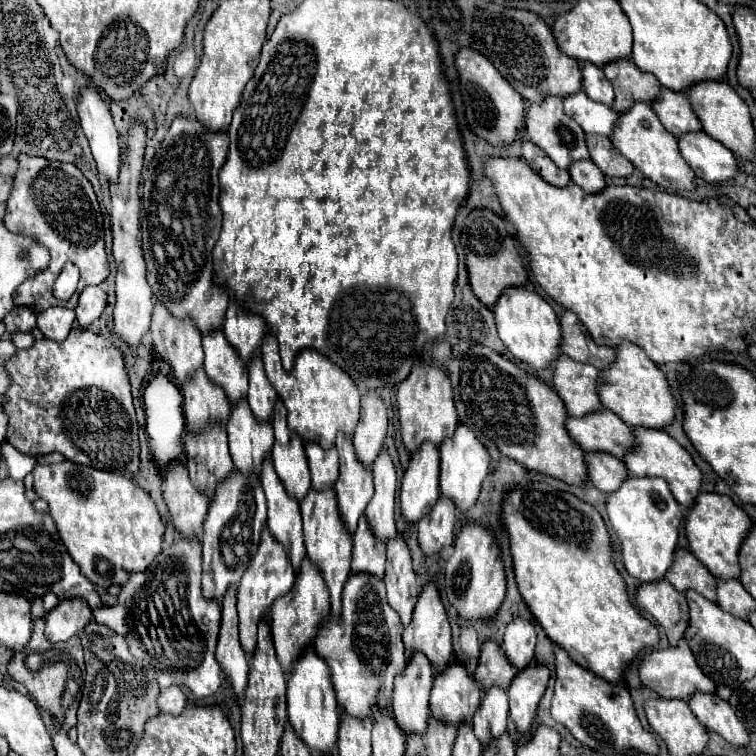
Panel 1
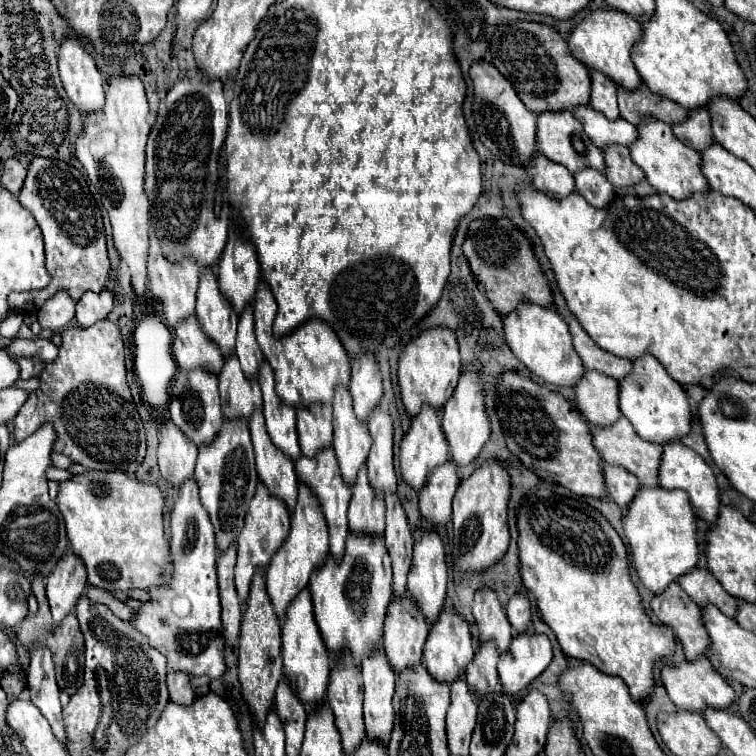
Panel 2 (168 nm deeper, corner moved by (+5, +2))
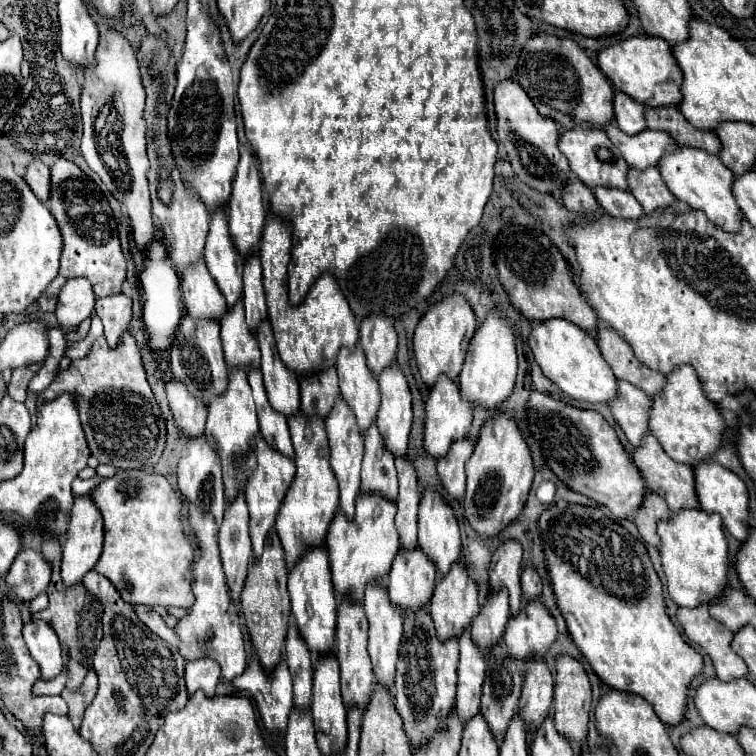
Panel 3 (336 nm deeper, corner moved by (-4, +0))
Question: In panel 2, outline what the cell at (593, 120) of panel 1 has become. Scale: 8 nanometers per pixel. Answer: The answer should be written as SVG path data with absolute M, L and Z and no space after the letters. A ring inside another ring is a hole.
M583 105L575 109L577 119L581 119L585 133L589 135L589 139L599 147L605 149L609 145L633 145L639 137L639 131L635 125L631 125L625 119L605 119L605 115L593 111L593 107Z

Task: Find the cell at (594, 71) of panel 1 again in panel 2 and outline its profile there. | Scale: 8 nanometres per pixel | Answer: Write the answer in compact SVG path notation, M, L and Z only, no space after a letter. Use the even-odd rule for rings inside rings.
M599 71L591 73L591 81L591 107L609 119L619 119L621 115L617 107L617 85Z

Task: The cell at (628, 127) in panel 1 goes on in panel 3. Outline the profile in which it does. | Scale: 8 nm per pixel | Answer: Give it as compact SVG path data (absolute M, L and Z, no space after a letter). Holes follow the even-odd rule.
M674 145L672 153L662 155L662 159L658 163L658 171L660 171L666 187L674 193L676 199L690 205L692 209L704 211L706 217L716 227L720 227L724 231L736 231L740 227L742 211L732 197L734 173L726 165L722 165L718 161L718 157L714 157L712 153L708 153L704 149L696 149L696 147L688 147L688 145Z

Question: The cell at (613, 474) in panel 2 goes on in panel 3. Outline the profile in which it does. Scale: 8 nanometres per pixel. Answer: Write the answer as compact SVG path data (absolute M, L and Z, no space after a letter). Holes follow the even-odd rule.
M648 491L644 495L644 505L634 515L634 523L636 523L642 539L648 541L652 547L658 547L660 539L656 535L656 523L658 523L658 519L668 519L668 517L670 517L670 509L668 509L664 497L654 491Z

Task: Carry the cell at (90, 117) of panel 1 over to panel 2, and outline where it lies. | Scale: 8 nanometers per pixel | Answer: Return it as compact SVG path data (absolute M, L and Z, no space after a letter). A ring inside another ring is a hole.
M77 35L65 37L59 43L59 73L69 99L85 115L99 111L105 103L103 75L99 73L93 55Z

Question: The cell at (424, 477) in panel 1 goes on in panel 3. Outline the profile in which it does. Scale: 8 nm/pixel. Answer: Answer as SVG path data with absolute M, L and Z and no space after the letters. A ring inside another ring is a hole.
M438 377L436 385L432 387L428 401L426 401L426 419L424 419L424 437L422 437L422 449L432 459L442 459L450 451L450 445L462 437L466 437L472 423L472 409L460 399L458 383L450 381L448 377Z

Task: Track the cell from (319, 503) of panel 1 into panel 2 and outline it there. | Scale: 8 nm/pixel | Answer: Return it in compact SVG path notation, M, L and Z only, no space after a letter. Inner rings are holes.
M333 445L331 447L325 447L323 451L319 451L317 455L313 457L305 457L301 455L301 459L295 461L295 471L297 471L297 477L315 491L317 495L317 501L321 503L321 509L325 513L325 519L327 519L327 527L329 527L329 553L337 559L341 559L343 551L345 551L345 539L349 535L349 525L347 525L347 519L345 519L345 511L349 507L349 495L351 495L351 487L345 483L345 479L341 477L341 471L339 471L339 463L337 463L337 457L335 457L335 449Z

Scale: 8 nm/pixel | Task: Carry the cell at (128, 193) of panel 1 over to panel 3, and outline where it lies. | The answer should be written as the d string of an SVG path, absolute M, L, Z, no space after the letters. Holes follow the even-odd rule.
M114 31L100 37L96 49L96 67L84 71L82 87L82 157L88 167L102 179L108 189L114 189L114 197L124 207L132 221L134 241L140 253L146 253L148 245L154 241L154 221L150 215L152 199L148 185L150 161L146 155L146 133L148 125L144 119L146 91L142 85L138 61L130 43Z

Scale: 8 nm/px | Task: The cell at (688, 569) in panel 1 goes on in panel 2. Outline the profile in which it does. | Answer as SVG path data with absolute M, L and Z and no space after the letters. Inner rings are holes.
M693 569L689 575L683 575L679 579L679 585L683 591L701 607L705 605L715 605L721 613L727 617L735 617L739 603L735 597L731 597L721 583L705 569Z

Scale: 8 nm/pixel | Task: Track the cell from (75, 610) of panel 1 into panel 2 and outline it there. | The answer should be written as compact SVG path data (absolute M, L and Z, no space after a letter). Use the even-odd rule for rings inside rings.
M67 551L57 561L55 569L47 577L47 599L53 613L53 623L61 623L61 619L75 611L77 599L87 587L87 571L83 559L73 551Z

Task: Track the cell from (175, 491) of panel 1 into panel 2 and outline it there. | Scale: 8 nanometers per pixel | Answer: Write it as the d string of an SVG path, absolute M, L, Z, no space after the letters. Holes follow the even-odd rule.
M165 419L159 427L159 469L161 475L179 489L181 481L189 479L193 475L195 459L197 459L197 445L171 421Z

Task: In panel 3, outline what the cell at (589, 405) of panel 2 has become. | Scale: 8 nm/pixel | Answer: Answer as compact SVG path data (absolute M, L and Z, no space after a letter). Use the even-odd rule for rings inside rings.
M618 381L618 397L608 403L608 409L624 431L626 439L638 447L642 437L648 433L650 397L632 383Z

